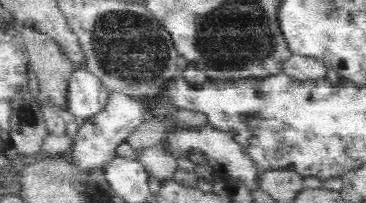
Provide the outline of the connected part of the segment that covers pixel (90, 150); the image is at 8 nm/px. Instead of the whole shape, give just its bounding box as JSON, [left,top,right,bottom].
[65,93,143,174]

